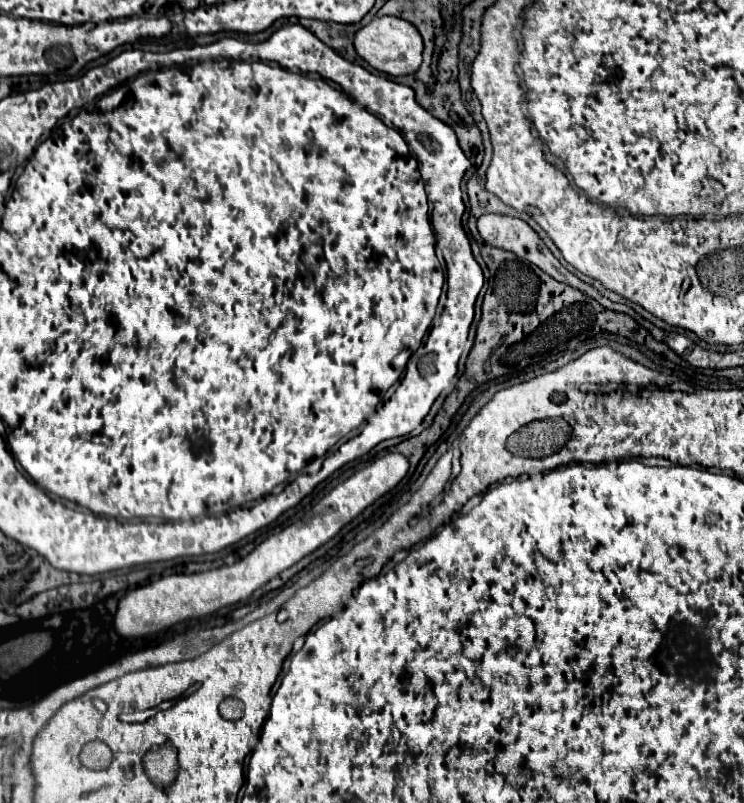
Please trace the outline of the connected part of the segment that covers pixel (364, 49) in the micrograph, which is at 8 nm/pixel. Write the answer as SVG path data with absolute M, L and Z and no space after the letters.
M379 17L373 19L369 25L357 31L355 35L355 51L359 57L363 57L373 69L387 73L391 77L397 75L411 75L421 65L421 53L423 53L423 39L415 25L411 25L405 19L399 17Z

